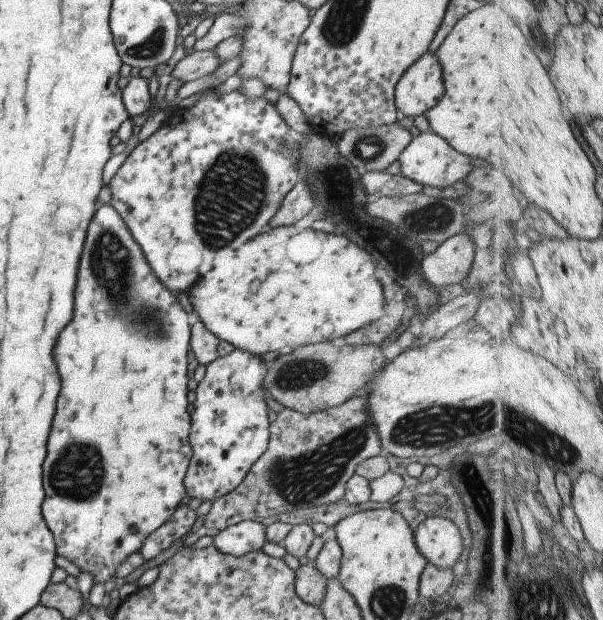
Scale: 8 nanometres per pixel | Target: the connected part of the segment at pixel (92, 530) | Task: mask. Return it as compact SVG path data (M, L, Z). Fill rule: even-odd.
M106 203L93 215L85 247L79 259L79 273L77 273L77 285L75 285L75 315L69 327L63 329L59 335L59 343L55 343L55 363L59 367L61 375L61 393L57 399L57 415L53 419L53 429L49 435L47 445L47 459L43 463L43 483L45 483L45 503L43 503L43 519L51 533L55 535L57 553L65 559L75 563L79 569L89 571L94 577L94 584L104 583L113 579L115 569L131 554L140 551L143 539L163 525L179 509L177 505L186 495L184 477L192 458L192 449L188 435L191 427L191 404L187 400L187 383L189 373L187 372L187 353L189 353L191 326L193 318L187 314L179 300L172 294L167 286L164 286L157 276L151 271L148 261L145 259L141 246L135 241L123 218L117 210ZM129 295L135 295L135 301L139 305L131 305ZM143 307L149 309L149 319L153 321L153 331L149 327L143 327Z

